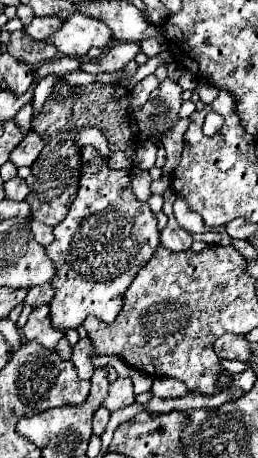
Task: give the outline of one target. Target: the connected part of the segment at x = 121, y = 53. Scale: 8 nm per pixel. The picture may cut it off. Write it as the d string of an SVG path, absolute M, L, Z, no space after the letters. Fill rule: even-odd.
M121 42L121 44L115 44L113 48L107 48L107 50L101 54L101 58L81 62L81 70L83 70L83 72L89 72L89 74L117 72L117 70L121 70L127 62L131 62L137 52L139 52L139 44L135 44L135 42Z

